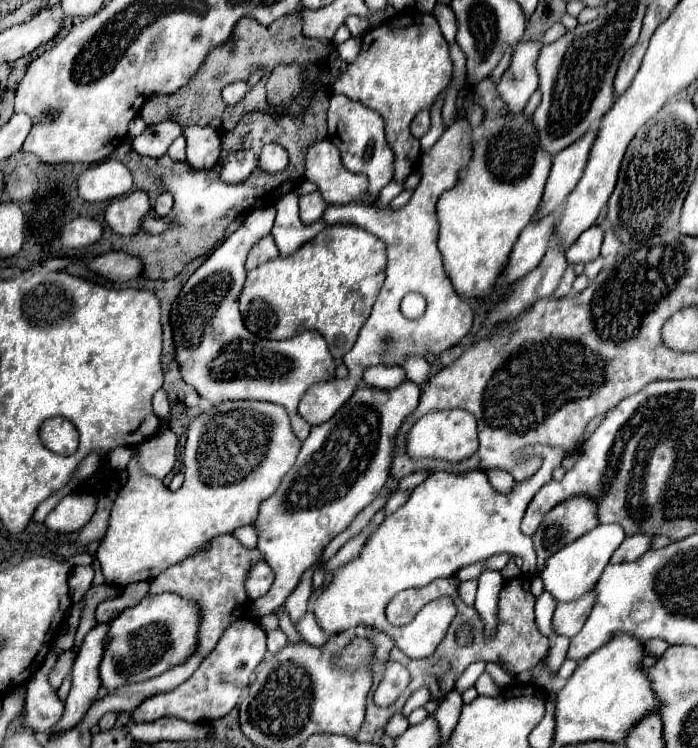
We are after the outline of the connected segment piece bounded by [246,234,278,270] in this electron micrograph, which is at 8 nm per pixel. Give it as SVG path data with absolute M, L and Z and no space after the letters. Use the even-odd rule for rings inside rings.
M272 234L260 238L260 242L256 242L256 246L250 250L248 254L248 260L246 260L246 268L252 270L256 266L260 266L262 262L270 260L270 258L276 258L278 256L278 248L276 248L276 242L272 238Z

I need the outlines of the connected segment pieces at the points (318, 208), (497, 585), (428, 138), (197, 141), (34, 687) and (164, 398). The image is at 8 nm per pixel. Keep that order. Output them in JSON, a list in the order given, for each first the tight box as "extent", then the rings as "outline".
[{"extent":[300,192,328,224],"outline":[[[320,192],[306,194],[300,198],[300,220],[304,224],[312,224],[326,212],[326,208],[328,208],[328,204],[320,196]]]},{"extent":[474,572,504,636],"outline":[[[484,572],[478,578],[478,592],[474,608],[484,620],[484,636],[492,636],[496,632],[496,612],[498,612],[498,594],[504,588],[504,578],[500,572]]]},{"extent":[420,112,444,150],"outline":[[[434,112],[430,116],[430,130],[420,138],[420,144],[422,144],[422,150],[428,150],[444,132],[444,124],[442,124],[442,118],[440,118],[440,112]]]},{"extent":[182,124,220,168],"outline":[[[186,124],[182,128],[186,138],[188,162],[196,168],[212,168],[220,158],[220,136],[210,126]]]},{"extent":[26,651,64,732],"outline":[[[49,651],[40,670],[28,680],[26,692],[26,726],[34,732],[48,732],[56,726],[64,714],[64,702],[48,682],[48,672],[57,662],[60,654]]]},{"extent":[152,388,170,420],"outline":[[[160,388],[154,398],[152,398],[152,408],[154,408],[154,414],[162,420],[168,420],[170,418],[170,402],[168,402],[168,394],[164,388]]]}]

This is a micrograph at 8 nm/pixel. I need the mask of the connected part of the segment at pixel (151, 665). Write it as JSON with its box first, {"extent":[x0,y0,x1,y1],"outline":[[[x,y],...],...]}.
{"extent":[100,592,200,690],"outline":[[[174,592],[146,596],[142,602],[138,602],[138,606],[124,610],[110,622],[108,638],[116,642],[106,642],[100,664],[102,684],[112,690],[124,686],[126,682],[142,682],[160,676],[166,670],[184,664],[198,650],[198,630],[200,608],[192,604],[192,600]]]}

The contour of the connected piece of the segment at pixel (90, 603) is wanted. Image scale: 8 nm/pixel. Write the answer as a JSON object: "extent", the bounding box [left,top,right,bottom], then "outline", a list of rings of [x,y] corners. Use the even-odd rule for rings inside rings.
{"extent":[74,584,122,648],"outline":[[[102,584],[102,586],[92,586],[84,596],[82,596],[82,615],[78,629],[76,630],[74,644],[76,648],[82,644],[84,637],[95,625],[96,606],[104,600],[116,598],[122,594],[122,588],[116,588],[112,584]]]}

